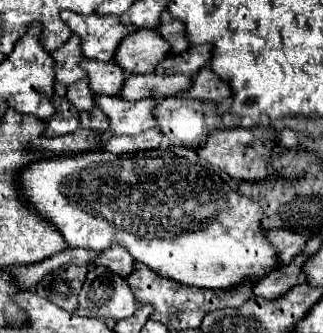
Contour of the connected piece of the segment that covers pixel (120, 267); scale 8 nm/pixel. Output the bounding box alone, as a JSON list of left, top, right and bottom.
[93,245,135,277]

